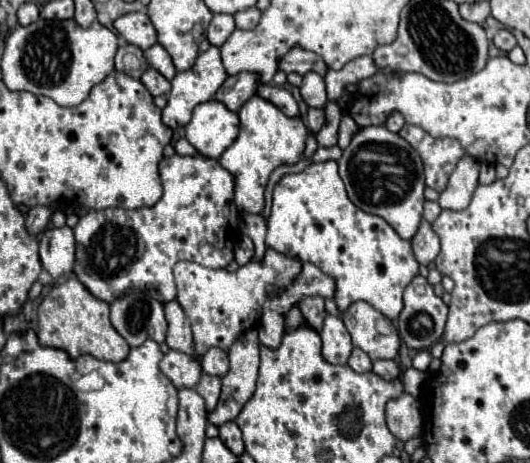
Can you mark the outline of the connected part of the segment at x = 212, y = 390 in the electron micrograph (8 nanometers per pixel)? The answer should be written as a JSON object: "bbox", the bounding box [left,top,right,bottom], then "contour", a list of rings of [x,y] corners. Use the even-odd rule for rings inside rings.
{"bbox":[196,373,220,411],"contour":[[[204,373],[200,383],[196,385],[196,391],[206,401],[206,409],[212,411],[216,407],[216,403],[218,403],[218,397],[220,397],[220,377]]]}

